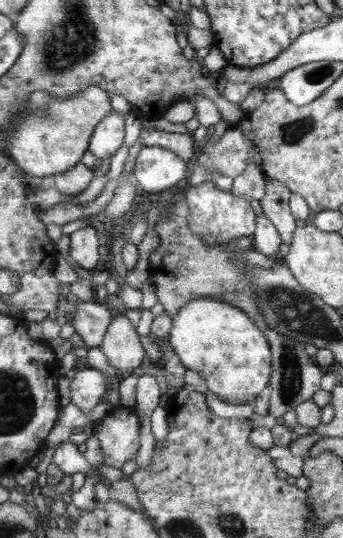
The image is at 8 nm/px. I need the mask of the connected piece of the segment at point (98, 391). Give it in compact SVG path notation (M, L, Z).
M95 369L79 370L70 381L71 402L88 416L91 410L103 401L108 392L105 386L105 374Z

